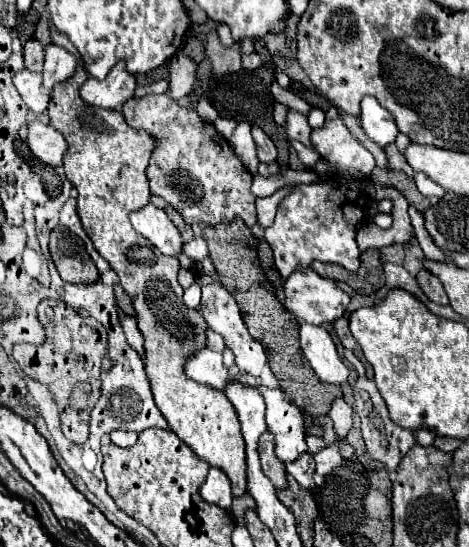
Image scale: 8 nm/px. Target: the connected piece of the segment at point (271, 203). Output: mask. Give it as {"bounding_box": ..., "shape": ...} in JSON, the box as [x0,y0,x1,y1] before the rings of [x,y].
{"bounding_box":[257,186,291,228],"shape":[[[291,186],[279,190],[277,194],[273,194],[273,196],[269,196],[269,198],[257,198],[257,220],[259,220],[257,224],[259,224],[259,226],[267,228],[267,226],[273,224],[277,213],[277,204],[279,204],[279,200],[281,200],[285,194],[289,194],[289,192],[291,192]]]}

